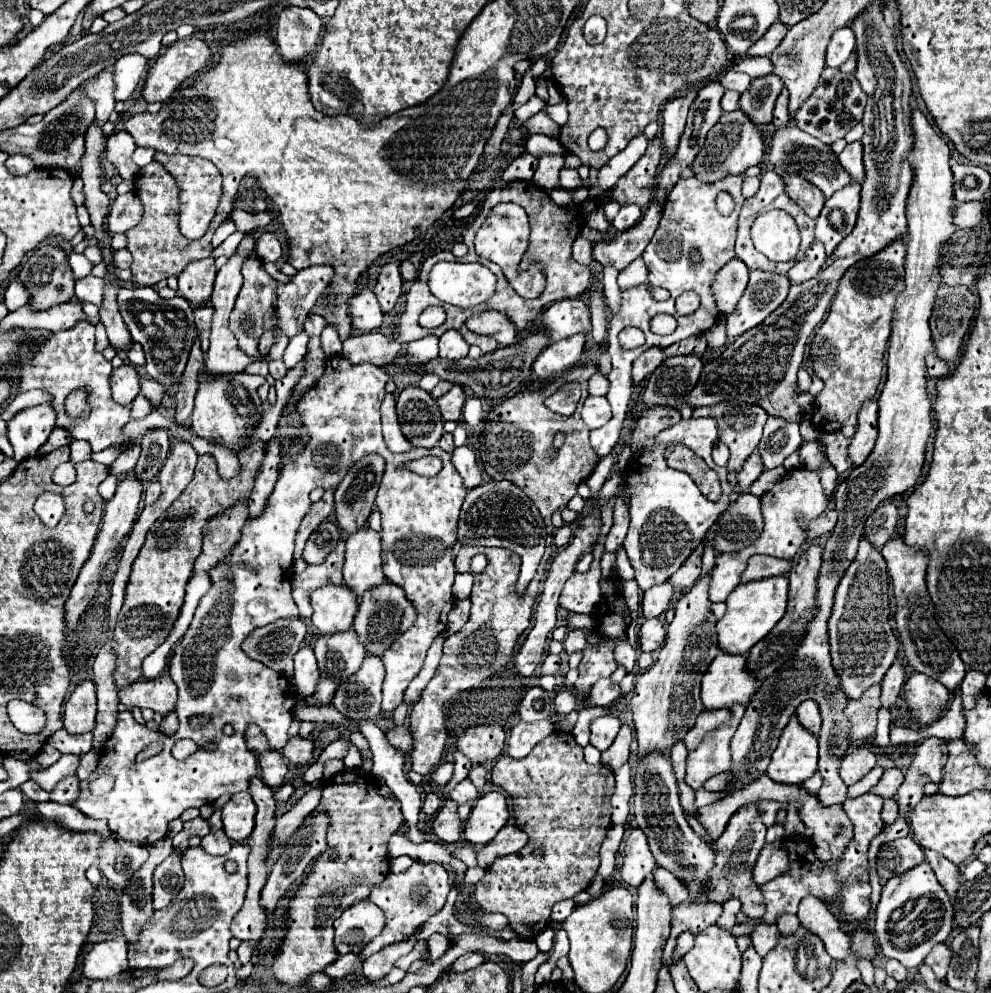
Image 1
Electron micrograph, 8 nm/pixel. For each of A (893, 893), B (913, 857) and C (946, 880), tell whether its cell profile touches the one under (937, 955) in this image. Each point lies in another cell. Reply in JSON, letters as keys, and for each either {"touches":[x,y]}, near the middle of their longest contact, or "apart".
{"A":{"touches":[931,950]},"B":"apart","C":"apart"}

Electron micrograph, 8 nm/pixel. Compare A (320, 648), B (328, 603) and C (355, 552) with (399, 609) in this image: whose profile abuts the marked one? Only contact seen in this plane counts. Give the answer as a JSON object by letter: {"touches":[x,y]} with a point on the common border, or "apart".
{"A":{"touches":[359,640]},"B":{"touches":[355,612]},"C":{"touches":[371,588]}}

